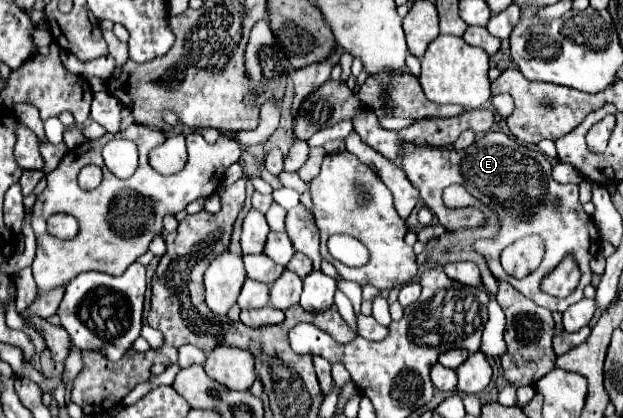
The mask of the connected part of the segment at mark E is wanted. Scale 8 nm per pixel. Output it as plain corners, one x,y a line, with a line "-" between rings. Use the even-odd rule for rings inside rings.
487,132
485,142
475,142
465,152
453,152
453,148
443,148
443,150
427,148
427,146
415,148
413,144
403,144
401,166
407,174
407,178
413,182
413,186
417,186
425,206
437,214
439,224
445,228
453,228
459,222
459,220
453,220
453,214
451,214
453,210
441,202
443,190
451,184
465,186
469,194
483,200
499,214
499,220
501,220
499,236
495,240
485,240
485,242
475,244
475,246
479,246
477,250
489,260
489,268
495,278
507,280
523,296
527,296
529,300
537,302
543,308
549,308
551,312
563,312
571,304
575,304
583,298
583,288
587,284
591,284
591,280
593,280
589,262
591,262
591,258
595,258
599,254
601,238
599,238
599,232
597,232
591,216
585,214
583,206
579,204
577,186
555,182
551,178
549,158
545,158
545,154
541,154
537,148
519,144
503,132
-
555,198
561,200
559,208
553,206
-
527,234
539,234
545,240
545,258
535,272
525,276
525,280
517,280
501,268
499,254
505,246
513,244
515,240
527,236
-
569,252
581,264
581,284
577,286
577,290
571,296
567,296
563,300
543,294
539,290
541,278
547,272
551,272
563,260
563,256

